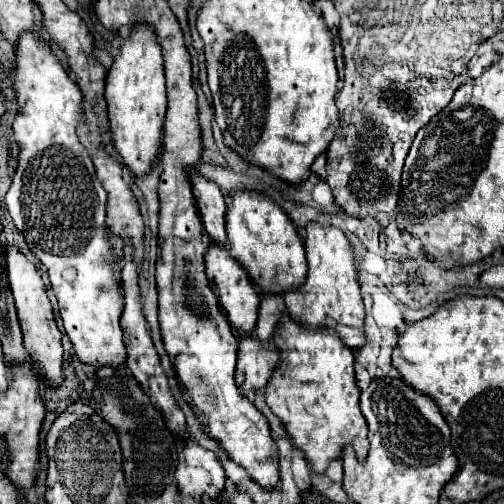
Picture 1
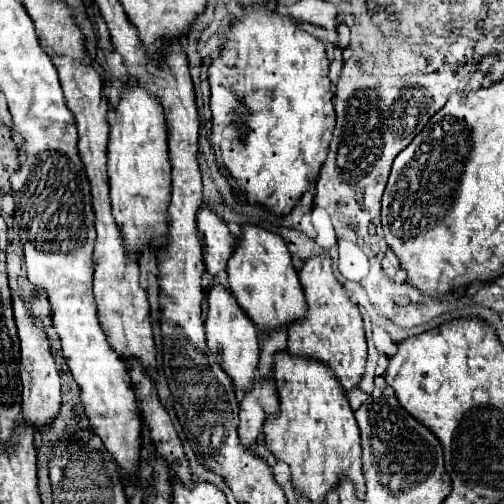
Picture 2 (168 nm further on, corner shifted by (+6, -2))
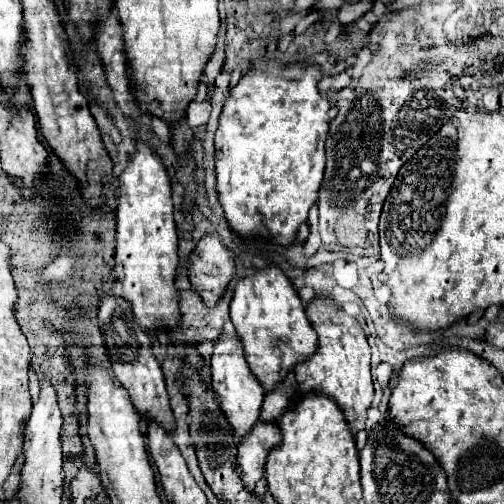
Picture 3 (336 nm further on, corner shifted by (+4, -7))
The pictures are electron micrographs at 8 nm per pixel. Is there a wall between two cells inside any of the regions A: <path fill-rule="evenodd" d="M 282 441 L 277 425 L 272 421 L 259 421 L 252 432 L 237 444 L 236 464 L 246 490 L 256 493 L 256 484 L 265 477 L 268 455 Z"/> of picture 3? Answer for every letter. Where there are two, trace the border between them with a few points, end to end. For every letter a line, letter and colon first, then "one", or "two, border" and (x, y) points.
A: one

